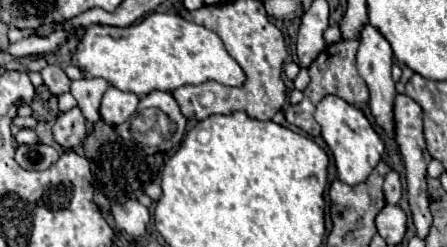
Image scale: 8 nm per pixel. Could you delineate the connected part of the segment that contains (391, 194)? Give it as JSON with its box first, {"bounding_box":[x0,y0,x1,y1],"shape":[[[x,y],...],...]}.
{"bounding_box":[384,172,402,204],"shape":[[[390,172],[384,180],[384,194],[386,194],[386,202],[388,204],[398,204],[402,198],[402,182],[400,182],[400,174],[398,172]]]}

